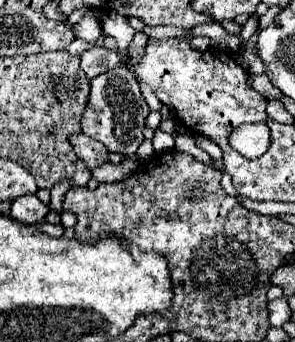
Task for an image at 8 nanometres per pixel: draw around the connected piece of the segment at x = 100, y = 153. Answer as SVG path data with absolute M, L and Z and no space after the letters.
M78 133L78 135L72 135L70 143L72 143L76 155L80 155L80 159L88 165L88 169L108 163L110 153L100 141L96 141L96 139L92 139L92 137L84 135L84 133Z

